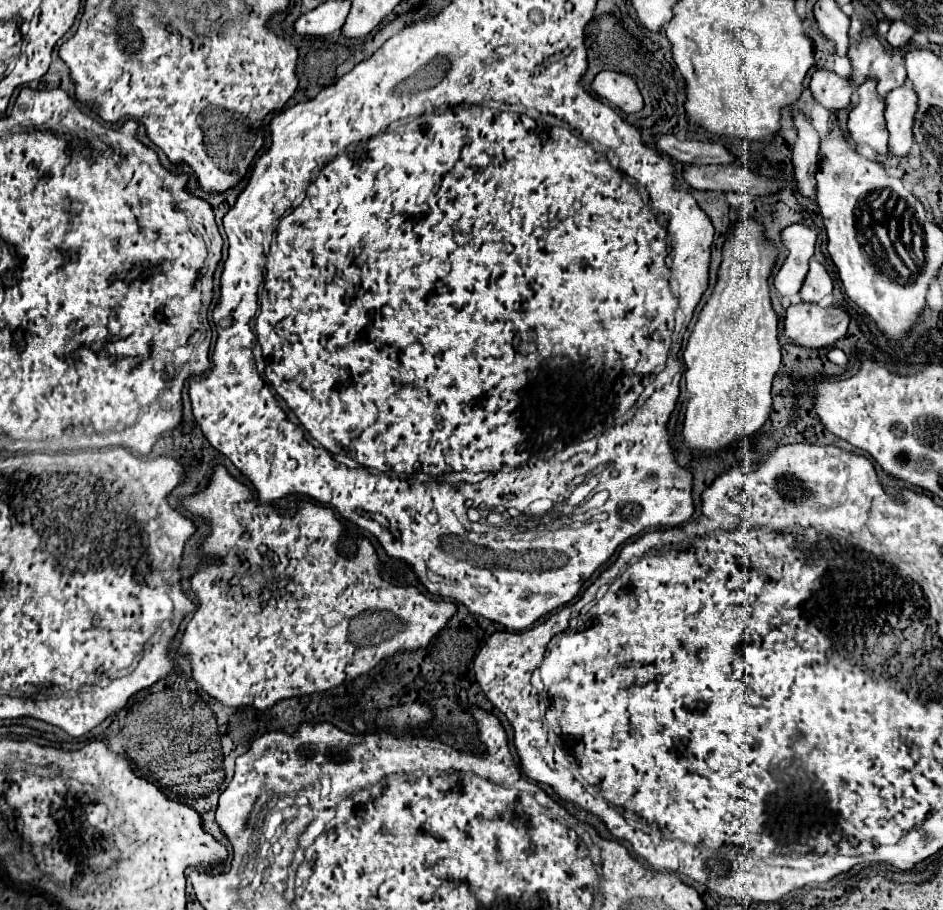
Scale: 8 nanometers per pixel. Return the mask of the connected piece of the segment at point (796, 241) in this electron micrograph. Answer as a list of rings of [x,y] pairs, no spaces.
[[[790,225],[782,231],[782,241],[788,251],[788,257],[774,277],[774,287],[780,295],[794,299],[806,279],[808,261],[814,255],[816,231],[806,225]]]

